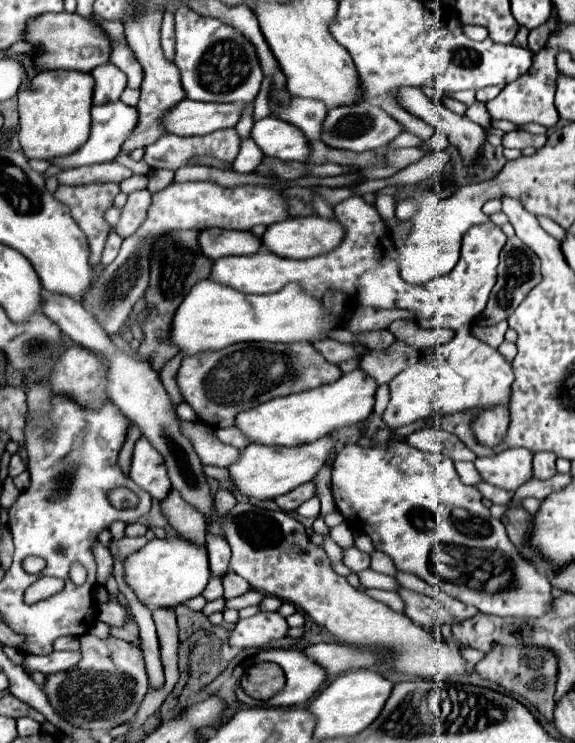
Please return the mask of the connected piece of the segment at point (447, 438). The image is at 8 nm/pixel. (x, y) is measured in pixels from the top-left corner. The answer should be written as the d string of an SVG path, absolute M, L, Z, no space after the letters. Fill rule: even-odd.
M421 428L405 438L405 442L421 452L441 452L447 454L453 462L475 462L475 454L449 432L443 432L441 428Z

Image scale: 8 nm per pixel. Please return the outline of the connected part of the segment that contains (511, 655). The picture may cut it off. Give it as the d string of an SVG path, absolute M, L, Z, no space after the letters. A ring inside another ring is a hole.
M495 648L495 652L485 654L481 662L475 664L475 672L487 678L507 692L525 698L535 710L553 724L553 692L555 692L555 658L543 648Z

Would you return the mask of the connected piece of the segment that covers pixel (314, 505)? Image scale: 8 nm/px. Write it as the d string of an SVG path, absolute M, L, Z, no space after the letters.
M313 496L311 500L303 502L299 508L297 508L297 514L299 516L311 516L311 518L317 518L319 516L319 508L321 508L321 502L317 496Z

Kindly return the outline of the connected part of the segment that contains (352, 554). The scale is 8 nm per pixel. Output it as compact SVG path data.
M351 546L351 548L345 550L345 560L343 560L343 564L349 566L353 572L361 572L361 570L369 568L369 560L371 560L369 554L365 554L365 552L361 552L359 548Z

